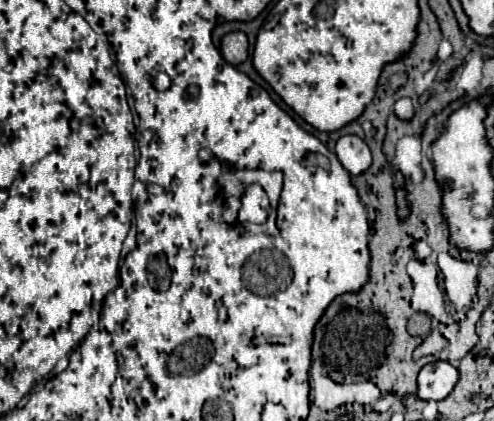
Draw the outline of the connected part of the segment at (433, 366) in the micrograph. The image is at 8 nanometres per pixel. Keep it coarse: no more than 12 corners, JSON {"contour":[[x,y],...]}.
{"contour":[[428,363],[418,373],[418,397],[442,401],[450,395],[458,369]]}

